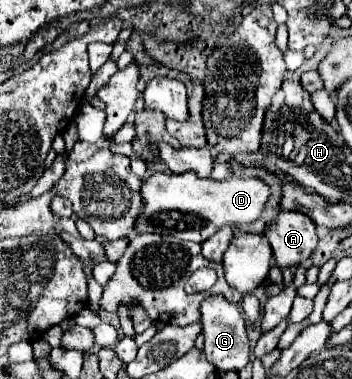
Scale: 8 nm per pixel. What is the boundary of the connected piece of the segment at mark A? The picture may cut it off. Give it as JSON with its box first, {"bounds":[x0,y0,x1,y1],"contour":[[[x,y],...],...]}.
{"bounds":[264,210,318,268],"contour":[[[282,210],[264,234],[272,246],[274,262],[280,268],[298,266],[308,260],[318,244],[314,222],[302,212]]]}

